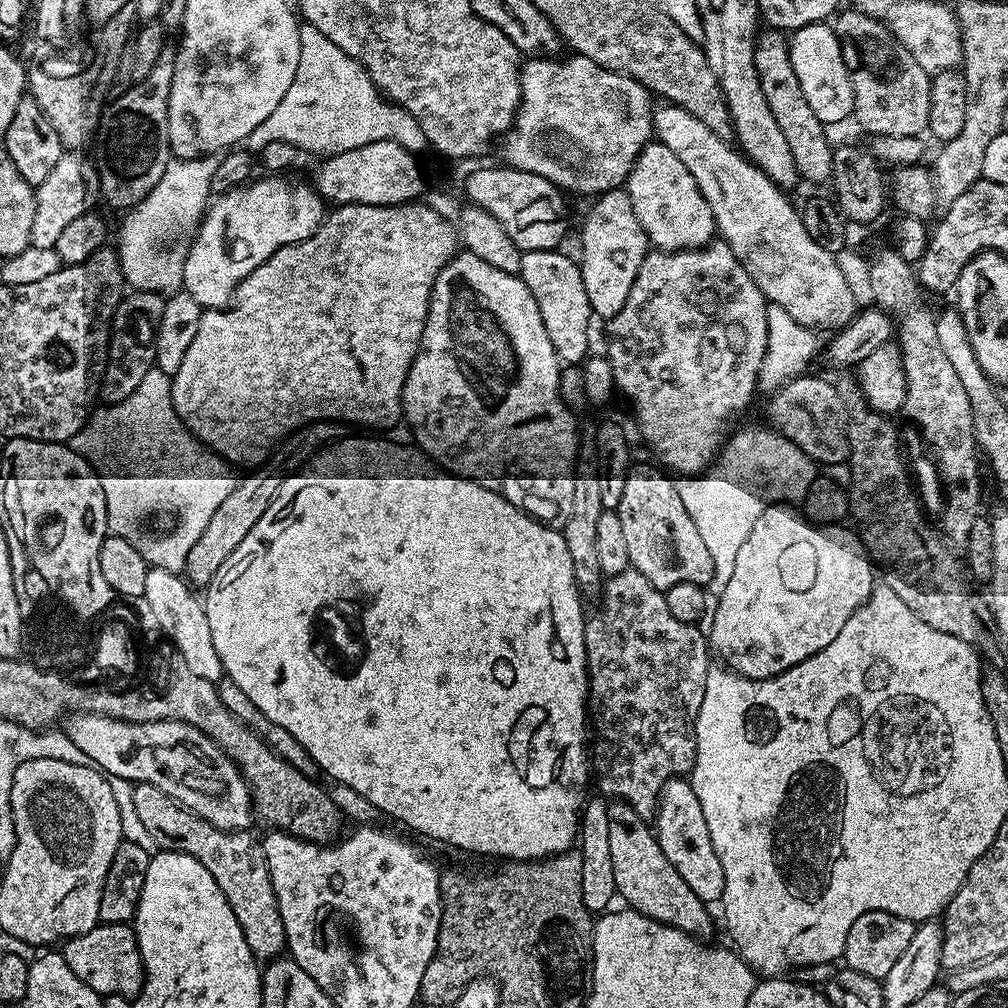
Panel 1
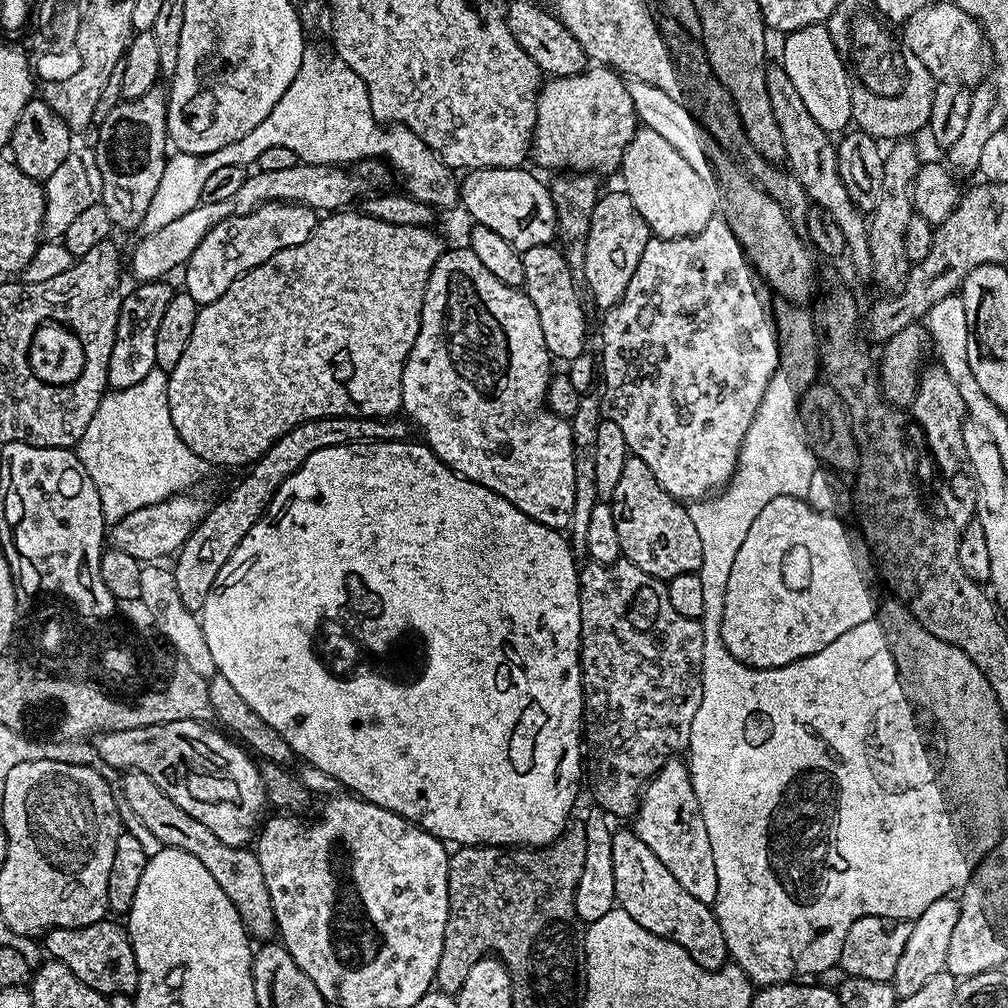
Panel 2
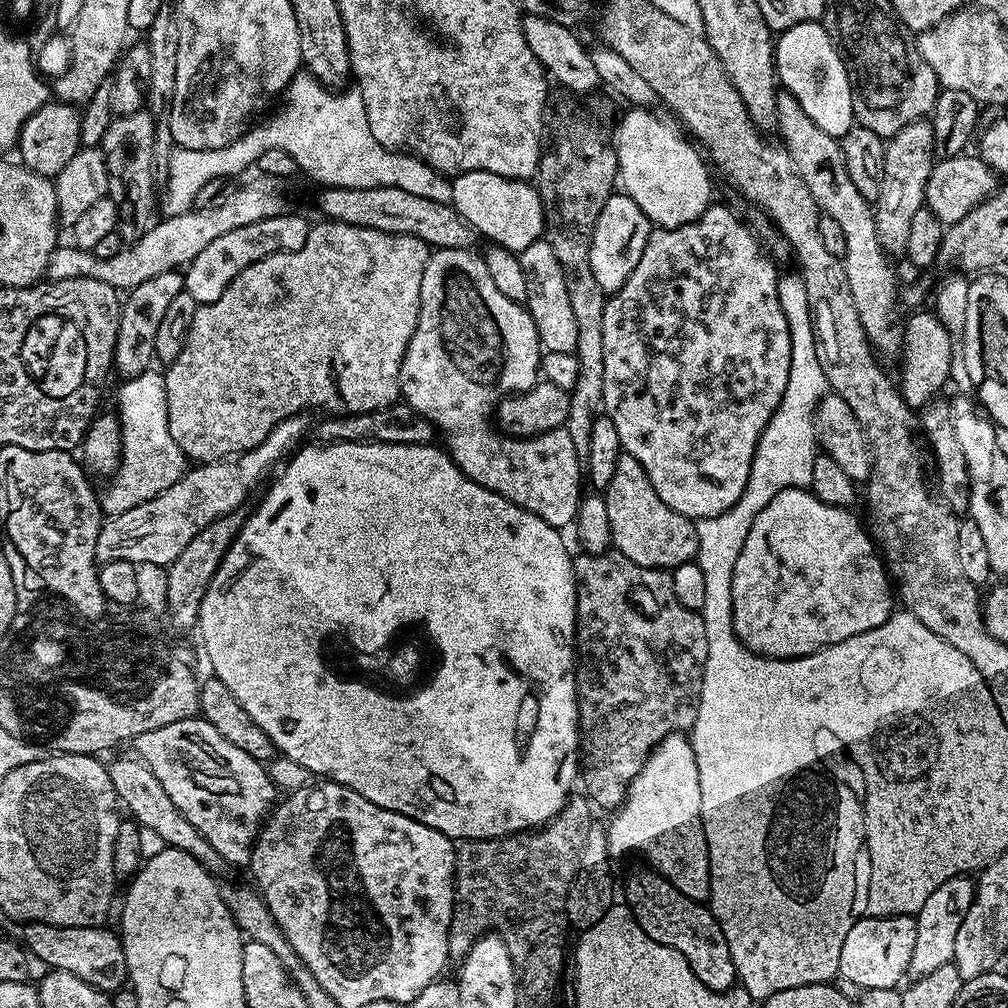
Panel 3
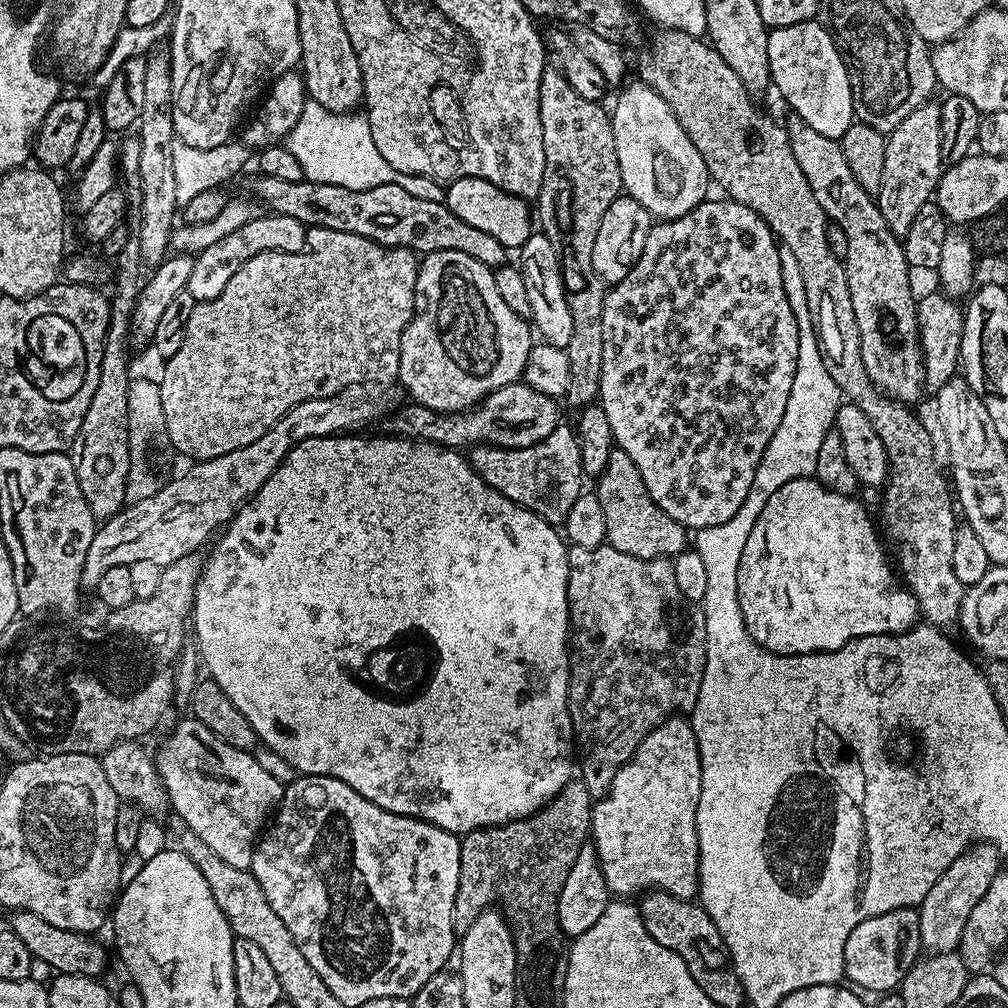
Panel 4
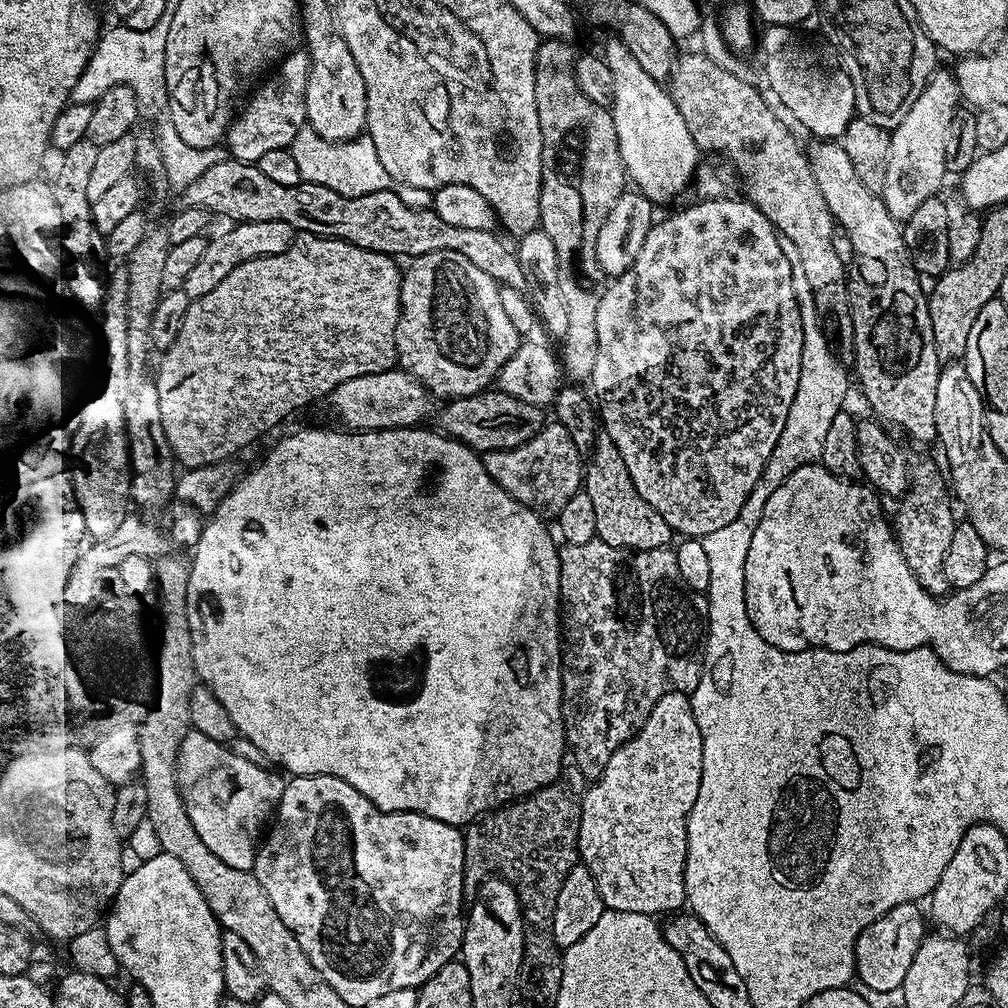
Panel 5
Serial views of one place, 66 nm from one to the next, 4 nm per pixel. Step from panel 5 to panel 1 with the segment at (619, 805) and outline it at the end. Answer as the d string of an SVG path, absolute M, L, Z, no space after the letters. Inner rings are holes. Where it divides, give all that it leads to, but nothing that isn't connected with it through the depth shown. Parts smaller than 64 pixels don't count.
M687 779L670 780L660 791L660 802L654 817L654 835L662 846L662 854L670 858L670 866L682 874L682 882L686 882L686 886L690 886L690 890L694 890L694 894L698 894L705 904L715 905L715 900L717 903L724 894L722 862L718 862L718 854L714 854L710 826L706 826L706 817L702 815L702 802L698 802L698 794L694 794Z

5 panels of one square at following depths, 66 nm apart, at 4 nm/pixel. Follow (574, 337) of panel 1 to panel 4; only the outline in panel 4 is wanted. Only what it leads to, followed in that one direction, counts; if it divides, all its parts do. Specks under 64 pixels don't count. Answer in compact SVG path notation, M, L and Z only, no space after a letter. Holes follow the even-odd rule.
M539 230L533 231L527 242L518 250L518 256L518 267L526 282L526 295L530 298L531 323L534 325L535 335L543 343L566 350L570 346L574 321L570 318L570 306L566 302L560 259L550 238L546 238Z

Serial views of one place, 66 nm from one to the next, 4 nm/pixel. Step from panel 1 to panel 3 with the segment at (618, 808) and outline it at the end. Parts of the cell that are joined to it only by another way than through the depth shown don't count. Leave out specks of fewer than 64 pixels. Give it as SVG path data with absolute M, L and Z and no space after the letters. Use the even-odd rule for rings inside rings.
M655 870L647 871L634 873L624 884L624 896L628 899L624 899L626 907L632 912L638 926L650 938L656 942L662 942L662 946L670 946L674 950L678 950L678 954L682 954L682 958L686 958L686 962L690 962L690 970L694 970L698 982L702 982L715 992L728 991L737 983L736 967L734 966L734 958L730 958L730 946L726 942L726 934L722 934L722 926L717 922L716 915L712 912L711 907L707 903L686 898L686 894L682 894L682 890L675 888L659 872Z

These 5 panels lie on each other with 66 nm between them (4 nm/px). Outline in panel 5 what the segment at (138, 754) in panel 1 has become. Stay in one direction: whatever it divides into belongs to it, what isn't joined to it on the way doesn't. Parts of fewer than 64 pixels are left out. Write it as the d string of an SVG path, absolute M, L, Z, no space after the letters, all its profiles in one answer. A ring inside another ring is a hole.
M190 730L182 740L176 759L177 786L184 799L186 814L190 814L190 822L194 822L194 830L198 830L198 838L226 862L226 866L234 866L234 870L250 872L256 861L258 841L265 831L266 825L273 819L274 813L284 793L285 781L271 776L268 768L259 768L253 762L246 762L231 752L229 745L214 742L214 738L206 738L206 734Z

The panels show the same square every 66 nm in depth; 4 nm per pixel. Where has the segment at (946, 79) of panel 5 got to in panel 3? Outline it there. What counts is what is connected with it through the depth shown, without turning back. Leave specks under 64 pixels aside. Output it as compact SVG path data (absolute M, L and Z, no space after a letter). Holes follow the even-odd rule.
M927 119L915 120L910 122L910 126L902 126L902 130L895 132L885 143L884 173L880 179L880 193L874 202L874 211L878 242L882 242L882 250L888 253L889 257L904 258L908 255L910 226L914 226L914 214L918 214L918 210L925 207L924 191L932 173L934 146L935 135Z

